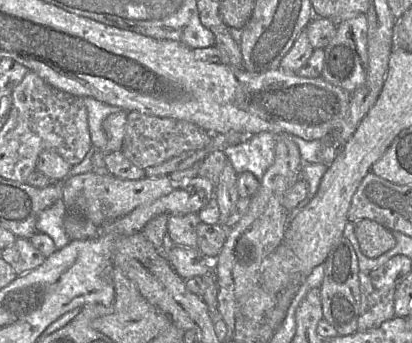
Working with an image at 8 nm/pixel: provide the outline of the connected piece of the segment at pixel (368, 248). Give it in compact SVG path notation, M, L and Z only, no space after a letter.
M370 219L356 221L354 232L362 253L369 258L381 256L396 244L391 230Z

